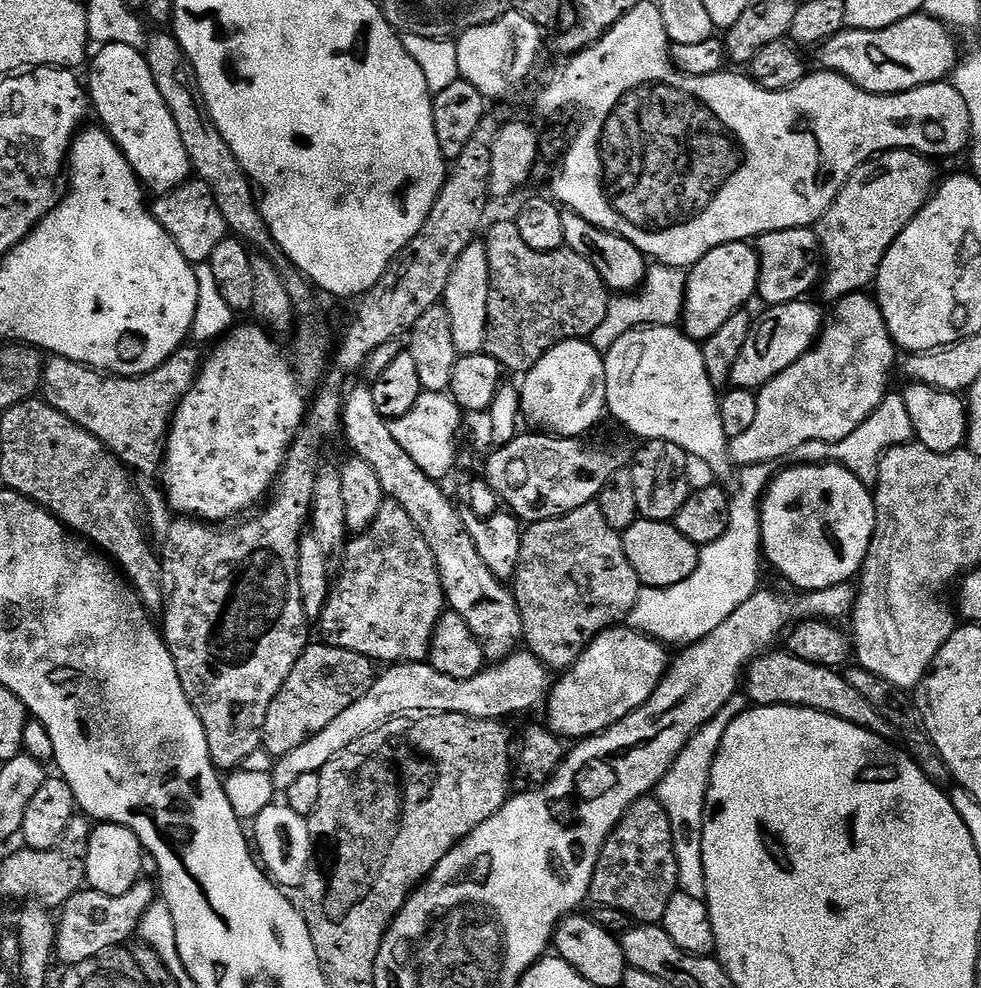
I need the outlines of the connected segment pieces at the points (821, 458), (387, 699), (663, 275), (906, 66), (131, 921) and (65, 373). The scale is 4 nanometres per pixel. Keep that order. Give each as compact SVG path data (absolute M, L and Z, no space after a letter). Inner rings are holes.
M889 394L874 410L874 414L870 418L866 418L866 422L862 422L862 426L858 426L858 430L854 430L854 434L850 434L841 440L834 442L806 442L802 446L798 446L798 450L794 453L794 460L797 465L801 464L840 464L844 468L850 469L854 475L862 481L868 489L872 490L876 487L876 479L880 470L880 459L884 456L888 449L893 448L896 444L907 444L915 437L913 423L910 414L906 410L906 402L903 395Z
M517 650L504 660L485 667L474 678L459 680L446 678L446 674L438 674L431 664L421 662L409 664L401 662L385 667L377 675L374 686L354 706L342 710L326 730L318 730L314 738L302 742L298 750L290 750L290 754L279 757L271 771L273 786L280 794L287 793L288 787L307 772L321 772L346 746L358 742L366 734L378 730L384 724L405 714L435 714L449 712L473 716L483 720L504 720L508 716L516 716L519 712L528 712L545 703L550 691L549 669L533 652Z
M653 263L649 267L646 278L639 289L631 294L620 294L609 299L606 318L602 318L602 326L594 330L590 343L601 354L607 354L610 346L622 338L622 334L630 334L635 328L670 328L681 323L684 314L684 299L688 289L688 272L669 264Z
M917 14L902 18L885 29L852 29L839 32L824 44L815 49L816 60L825 72L837 72L845 76L854 86L879 96L893 96L899 92L909 92L927 84L939 84L947 81L956 71L958 55L956 56L956 40L948 25L927 14Z
M142 878L126 894L102 894L91 890L81 890L64 903L58 912L56 925L55 959L71 966L102 954L102 950L127 945L140 931L142 914L158 899L158 888L148 878ZM131 936L133 936L131 938ZM129 939L129 940L128 940ZM128 940L128 941L127 941Z
M182 346L175 351L154 370L140 376L113 376L107 373L99 373L93 368L88 368L73 360L62 356L51 357L44 367L44 379L42 381L42 396L45 403L70 418L78 426L82 426L98 442L102 442L109 452L133 473L141 472L139 475L144 478L152 478L161 471L164 458L165 441L168 425L172 422L172 416L176 412L180 400L192 388L196 381L196 375L204 361L203 351L196 346Z

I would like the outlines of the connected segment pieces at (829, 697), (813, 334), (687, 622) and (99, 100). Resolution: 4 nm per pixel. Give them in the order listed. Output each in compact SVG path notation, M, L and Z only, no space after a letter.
M773 650L751 661L742 680L742 688L749 701L756 706L798 706L842 718L854 726L862 726L876 736L891 737L894 730L878 710L854 686L850 686L847 675L835 668L814 666L814 662L802 662L787 650Z
M803 299L771 305L768 313L755 321L750 338L746 338L746 346L742 346L742 354L738 354L734 370L730 370L728 382L731 387L759 390L815 347L826 319L814 305L808 303L807 299Z
M746 464L739 469L735 477L736 489L731 489L729 497L730 522L727 523L725 534L718 541L705 544L701 547L698 566L694 574L680 582L677 586L662 588L641 589L634 610L628 615L627 625L636 632L645 633L663 644L673 646L682 642L683 645L700 641L710 634L715 627L720 626L734 612L742 606L742 603L759 591L760 564L762 565L763 544L761 542L761 516L760 505L764 493L768 491L768 485L774 479L772 464Z
M106 44L97 52L100 53L97 56L95 53L87 65L88 80L86 76L86 91L94 109L94 116L96 112L97 118L101 120L97 121L120 147L145 189L153 188L154 191L160 192L159 194L175 192L183 184L189 183L193 175L190 154L186 154L186 145L182 142L182 134L178 134L178 122L174 122L174 114L170 114L162 94L158 94L158 85L154 83L154 74L150 74L150 66L143 51L134 46Z

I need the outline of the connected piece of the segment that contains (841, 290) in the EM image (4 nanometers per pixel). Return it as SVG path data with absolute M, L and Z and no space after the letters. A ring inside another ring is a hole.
M893 150L873 156L858 170L854 170L854 174L848 179L836 201L818 221L822 260L826 265L822 272L822 289L824 288L826 299L839 302L848 295L863 293L875 285L876 275L882 266L882 258L886 258L898 234L902 234L902 230L906 230L910 221L928 205L938 187L938 175L936 176L936 168L932 164L935 163L929 157L921 156L919 152Z

